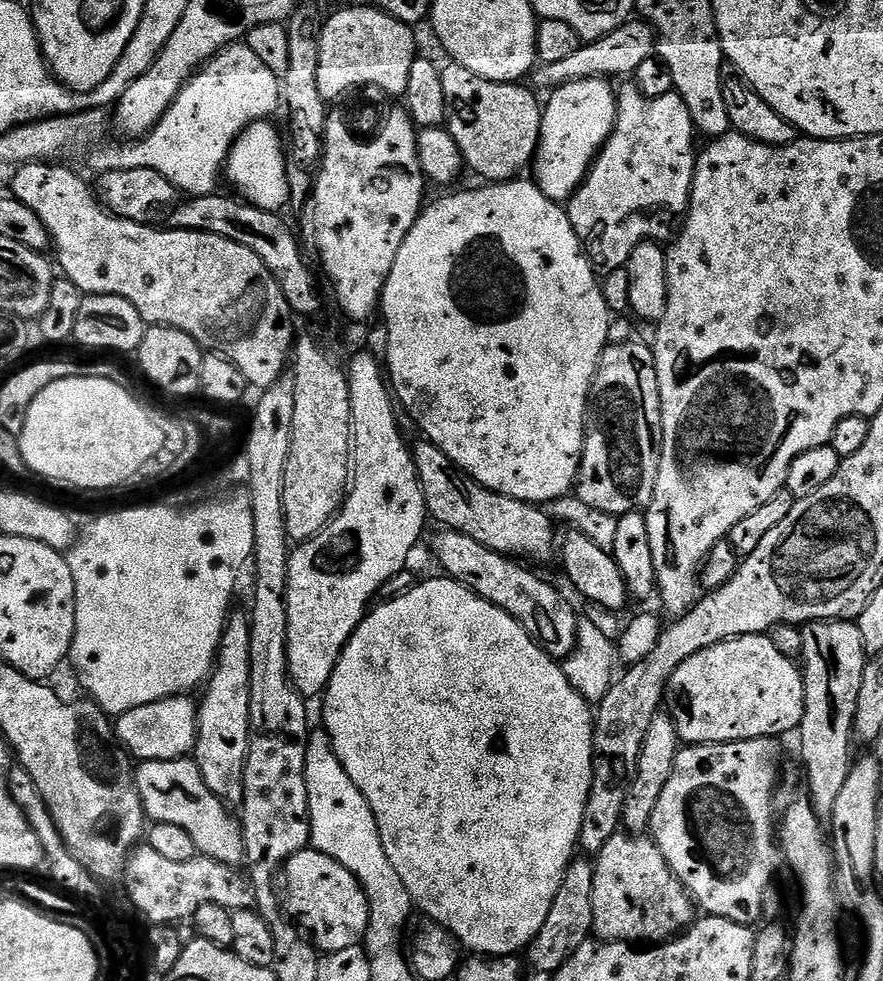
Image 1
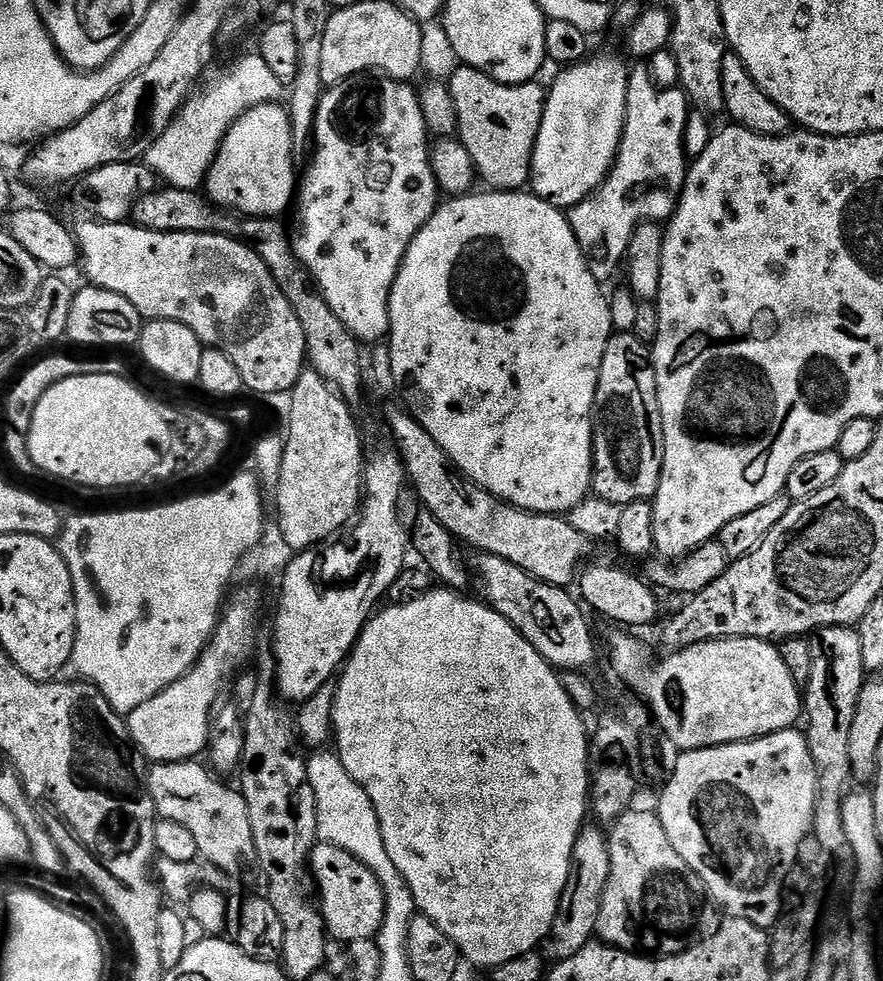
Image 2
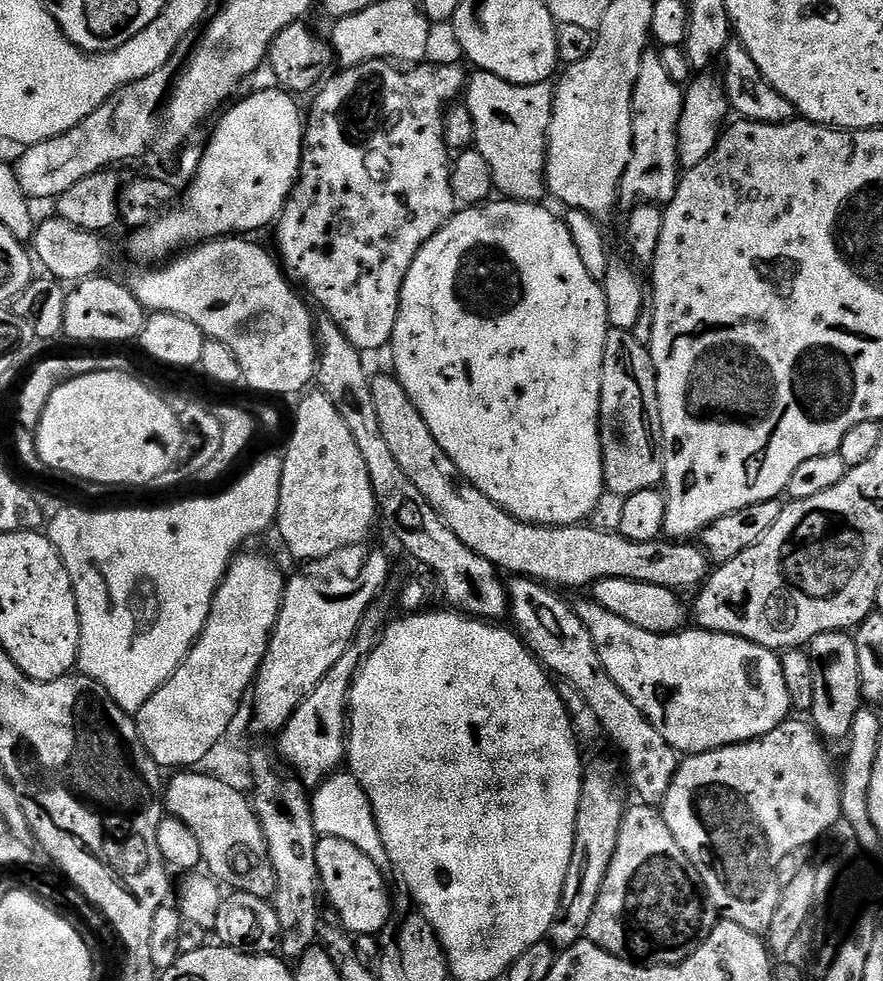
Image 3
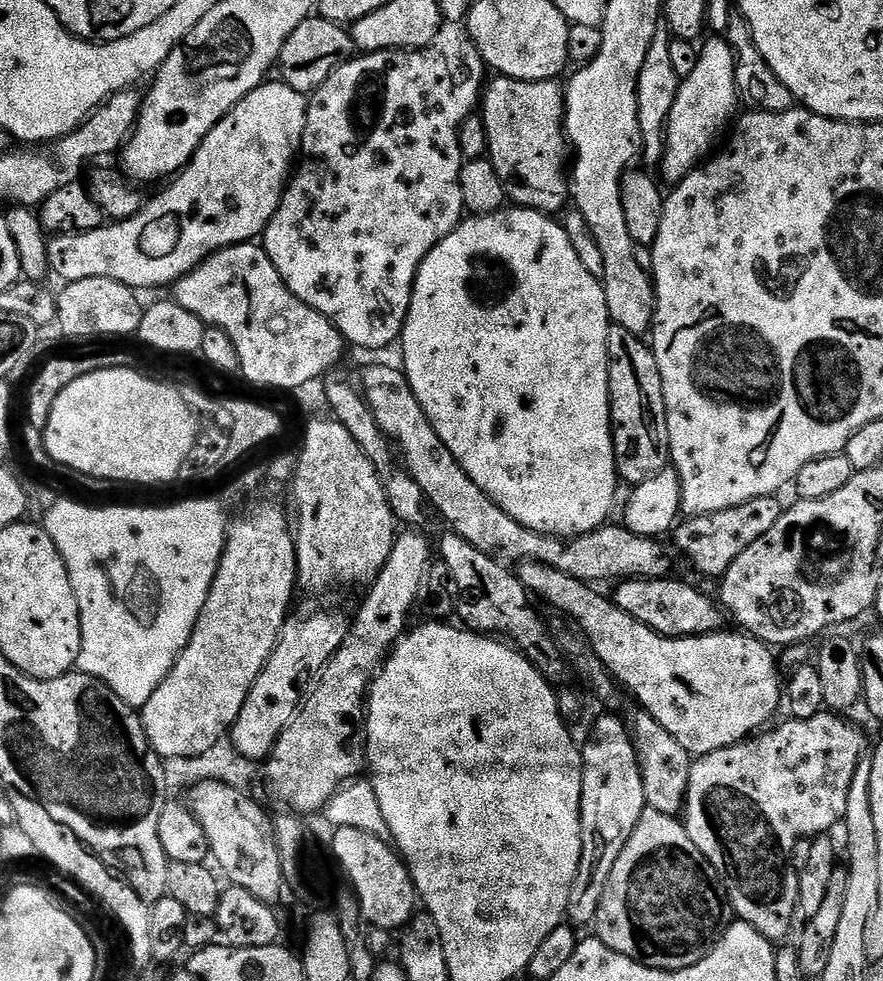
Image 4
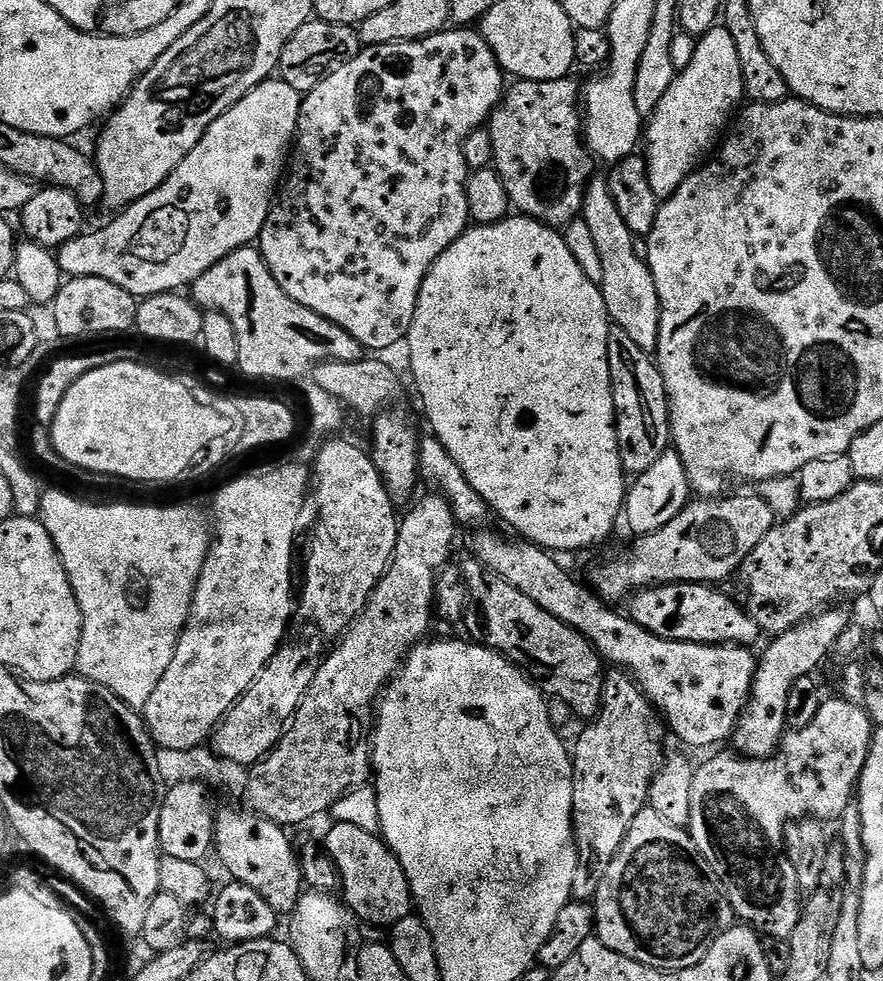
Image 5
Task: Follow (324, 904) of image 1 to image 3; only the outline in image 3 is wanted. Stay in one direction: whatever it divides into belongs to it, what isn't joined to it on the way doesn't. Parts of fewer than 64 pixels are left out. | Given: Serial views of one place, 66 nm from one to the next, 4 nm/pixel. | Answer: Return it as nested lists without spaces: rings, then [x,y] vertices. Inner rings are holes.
[[[321,836],[316,842],[316,861],[320,871],[323,895],[340,915],[347,931],[372,938],[388,924],[388,892],[384,889],[385,873],[366,853],[350,842],[333,836]]]

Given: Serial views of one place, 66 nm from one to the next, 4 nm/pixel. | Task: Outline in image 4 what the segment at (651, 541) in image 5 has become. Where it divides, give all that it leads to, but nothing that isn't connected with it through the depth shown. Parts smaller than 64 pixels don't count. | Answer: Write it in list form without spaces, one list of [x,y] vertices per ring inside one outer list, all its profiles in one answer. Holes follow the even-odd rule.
[[[763,496],[745,504],[739,504],[736,508],[681,519],[674,528],[677,548],[675,551],[677,553],[680,551],[702,575],[719,578],[732,565],[734,558],[738,558],[742,550],[746,550],[746,546],[758,542],[758,538],[765,536],[770,526],[778,522],[782,511],[782,504],[778,501],[779,499],[771,496]]]

